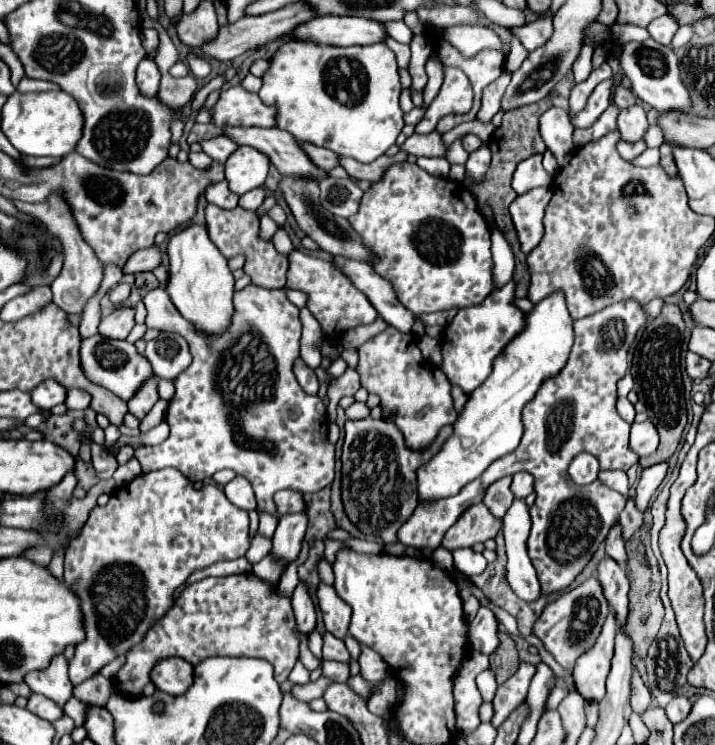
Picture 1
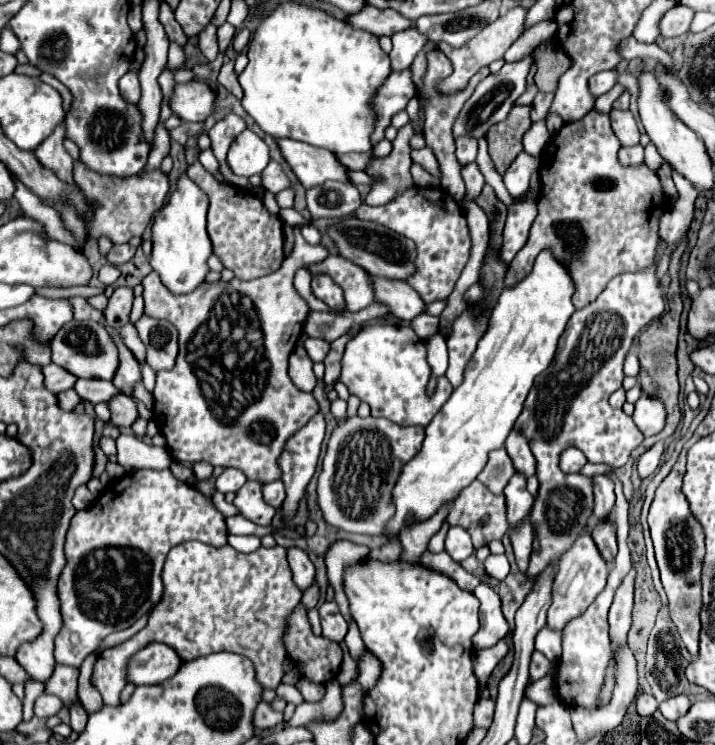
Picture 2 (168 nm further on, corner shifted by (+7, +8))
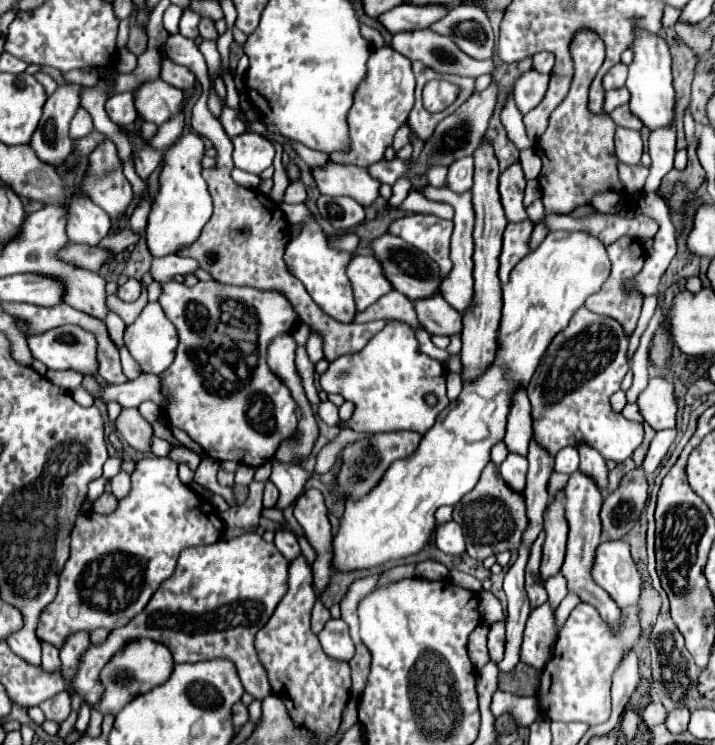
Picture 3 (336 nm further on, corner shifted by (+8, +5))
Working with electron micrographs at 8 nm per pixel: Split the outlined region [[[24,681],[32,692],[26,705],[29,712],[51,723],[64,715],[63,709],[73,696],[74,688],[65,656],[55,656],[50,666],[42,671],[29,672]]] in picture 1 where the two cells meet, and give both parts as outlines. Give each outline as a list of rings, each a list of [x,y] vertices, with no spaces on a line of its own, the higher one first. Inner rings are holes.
[[[63,655],[52,658],[51,665],[45,670],[26,674],[24,681],[32,693],[50,698],[62,711],[73,696],[74,685],[68,675],[68,660]]]
[[[32,693],[28,699],[26,709],[39,716],[39,718],[47,720],[47,722],[53,723],[64,715],[60,707],[55,702],[52,702],[50,698]]]

